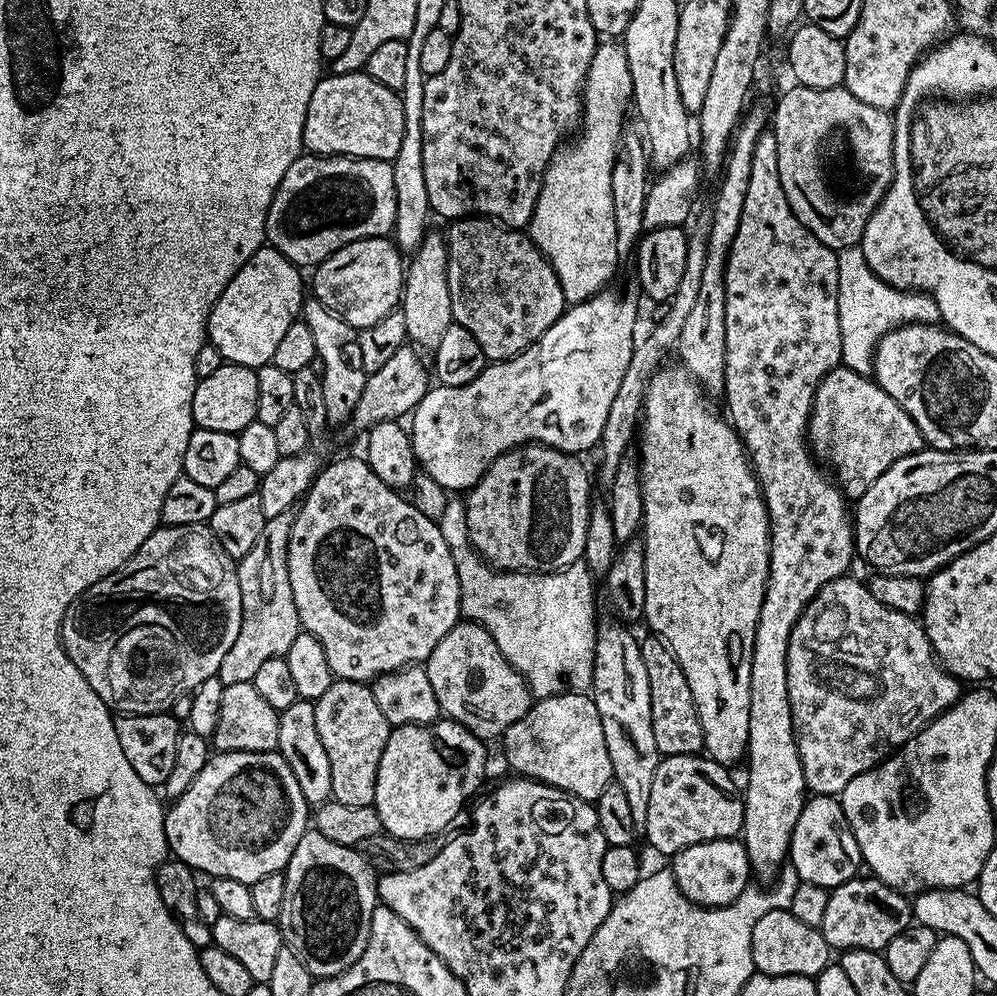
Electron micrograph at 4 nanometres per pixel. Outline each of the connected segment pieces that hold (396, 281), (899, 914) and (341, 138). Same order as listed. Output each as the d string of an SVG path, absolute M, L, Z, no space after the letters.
M388 236L355 240L315 265L310 292L334 314L358 330L382 322L386 314L397 311L404 290L406 260Z
M858 874L854 879L847 880L842 886L829 891L826 915L822 918L822 926L819 930L826 938L829 949L861 948L878 952L883 950L897 934L902 934L902 930L906 930L909 924L913 923L912 906L913 901L909 897L905 896L903 892L886 886L886 882L882 882L878 877L871 874Z
M363 70L328 74L314 86L314 95L310 97L304 147L317 156L351 156L357 160L391 162L402 145L403 130L403 102L397 89L374 82Z

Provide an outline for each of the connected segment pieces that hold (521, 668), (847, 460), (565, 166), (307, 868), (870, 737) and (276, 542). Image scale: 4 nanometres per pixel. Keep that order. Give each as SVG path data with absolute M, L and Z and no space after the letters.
M450 498L438 519L440 529L442 530L442 538L446 538L446 546L450 546L450 558L454 558L454 570L458 570L461 617L465 621L481 624L489 632L494 638L494 642L498 642L498 650L502 650L502 654L508 659L510 666L514 666L514 670L518 670L522 674L522 678L528 684L528 691L532 693L533 697L557 696L563 692L584 692L591 689L592 667L594 666L594 654L596 653L596 626L598 623L598 615L596 616L596 592L598 596L598 588L597 585L596 588L592 585L594 577L587 564L577 562L568 568L560 569L559 572L509 572L507 570L497 570L477 552L476 547L474 547L472 540L468 536L467 509L468 505L463 499Z
M843 366L831 368L822 378L822 382L818 386L818 390L812 399L812 413L808 419L806 439L810 445L810 451L813 457L815 457L817 461L823 462L827 465L836 483L839 484L841 492L843 492L845 497L848 498L858 498L862 494L866 494L866 490L870 490L870 486L874 486L876 479L878 479L890 466L894 466L894 462L898 462L903 456L910 455L911 452L919 452L925 447L924 435L918 430L914 418L910 418L910 414L906 414L906 410L902 410L902 406L898 406L898 402L894 402L894 398L890 398L890 394L886 394L886 390L882 390L880 385L876 383L875 379L858 374L854 370L850 370Z
M616 42L601 43L599 47L597 47L594 58L590 62L590 70L584 79L584 91L582 93L582 123L579 125L578 135L571 142L568 142L573 142L573 144L565 143L563 146L557 147L556 152L552 155L552 161L549 162L548 168L544 172L544 181L540 187L538 202L534 206L534 214L530 218L530 222L526 229L528 237L536 243L538 250L550 262L550 266L554 270L554 274L562 286L564 299L569 305L580 304L582 301L591 298L591 296L597 296L600 292L605 291L605 289L609 287L608 279L616 272L618 257L616 255L616 227L614 226L614 198L610 194L610 174L614 170L614 162L618 155L618 145L621 143L622 133L625 131L625 129L623 130L624 110L627 107L629 108L631 99L632 79L630 78L630 66L628 65L628 59L626 58L623 47Z
M307 830L294 847L294 854L290 854L290 862L282 873L282 879L282 914L278 923L285 945L292 949L314 978L337 976L354 966L354 962L362 958L362 950L366 950L366 942L370 938L370 918L378 906L378 876L368 859L356 848L330 842L326 834Z
M845 574L826 582L822 590L806 606L806 610L798 618L794 630L790 634L790 650L786 650L786 686L790 686L790 710L796 731L796 745L802 762L804 787L809 793L818 796L836 796L844 791L846 785L858 774L876 767L888 759L897 748L902 747L914 734L918 734L935 716L942 715L950 705L962 695L961 681L949 674L940 661L936 659L936 651L924 633L923 623L919 619L902 614L898 610L890 610L890 606L882 606L878 598L874 598L871 587L867 583L859 584Z
M295 511L283 512L266 520L257 542L250 552L238 560L236 573L242 590L242 626L234 646L226 650L218 673L221 685L252 681L266 658L287 657L294 638L301 632L298 606L294 606L294 590L290 590L288 547L294 526Z

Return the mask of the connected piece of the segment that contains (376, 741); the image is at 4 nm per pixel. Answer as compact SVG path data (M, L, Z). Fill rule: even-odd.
M333 679L330 690L314 703L318 738L322 738L326 758L330 758L331 799L346 806L375 805L378 762L382 762L382 750L386 750L393 725L386 722L378 702L374 702L371 687L359 680Z

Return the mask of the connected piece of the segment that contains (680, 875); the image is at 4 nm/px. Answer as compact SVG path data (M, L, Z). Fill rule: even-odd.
M740 838L711 840L686 846L671 857L670 867L682 894L686 894L686 898L690 898L702 908L726 906L737 900L750 884L748 852L744 848L743 839Z

